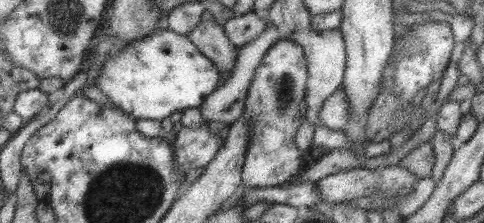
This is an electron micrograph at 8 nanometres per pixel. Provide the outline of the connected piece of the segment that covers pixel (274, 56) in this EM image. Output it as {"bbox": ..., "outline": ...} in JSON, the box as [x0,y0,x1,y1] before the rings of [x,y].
{"bbox":[241,39,307,188],"outline":[[[293,39],[277,41],[271,45],[260,61],[260,66],[255,68],[242,112],[242,116],[251,121],[241,169],[241,181],[247,188],[284,186],[299,176],[302,154],[295,146],[294,138],[307,111],[306,81],[307,66],[303,50]]]}

